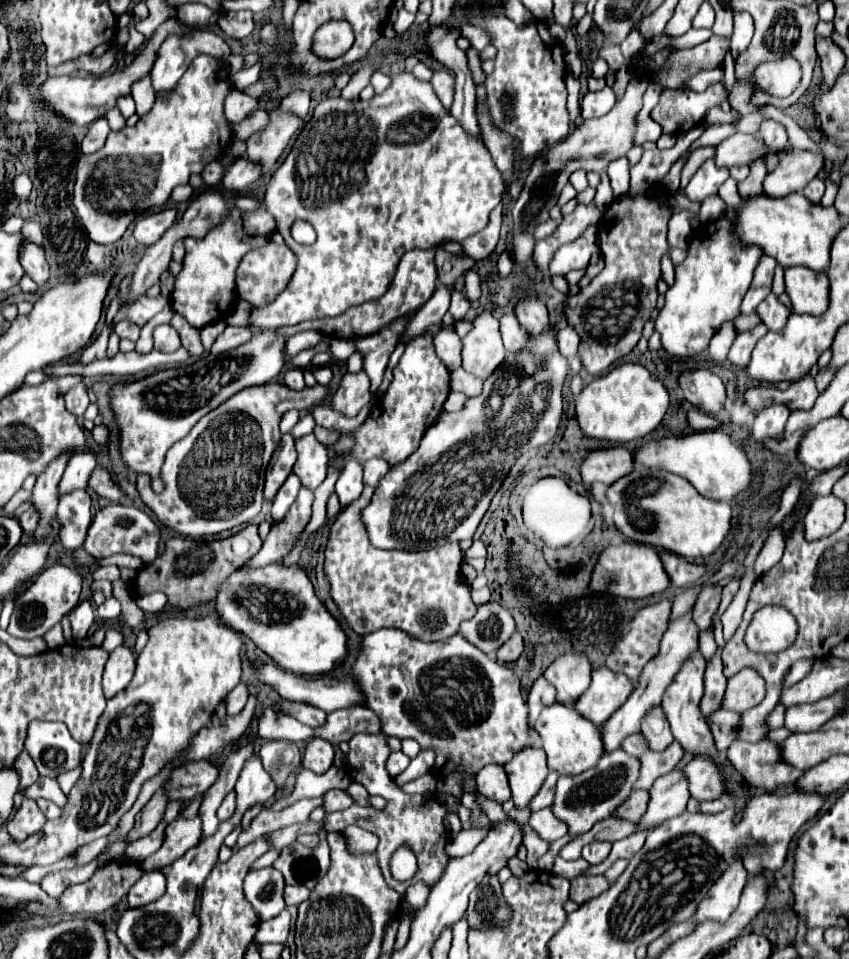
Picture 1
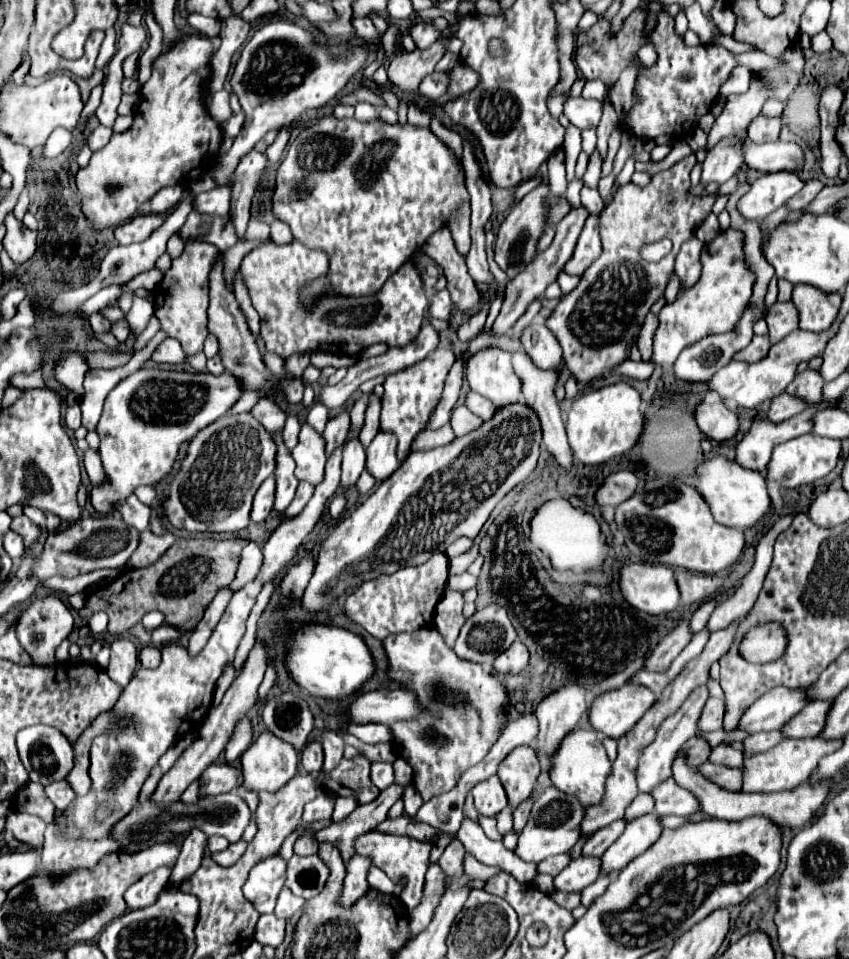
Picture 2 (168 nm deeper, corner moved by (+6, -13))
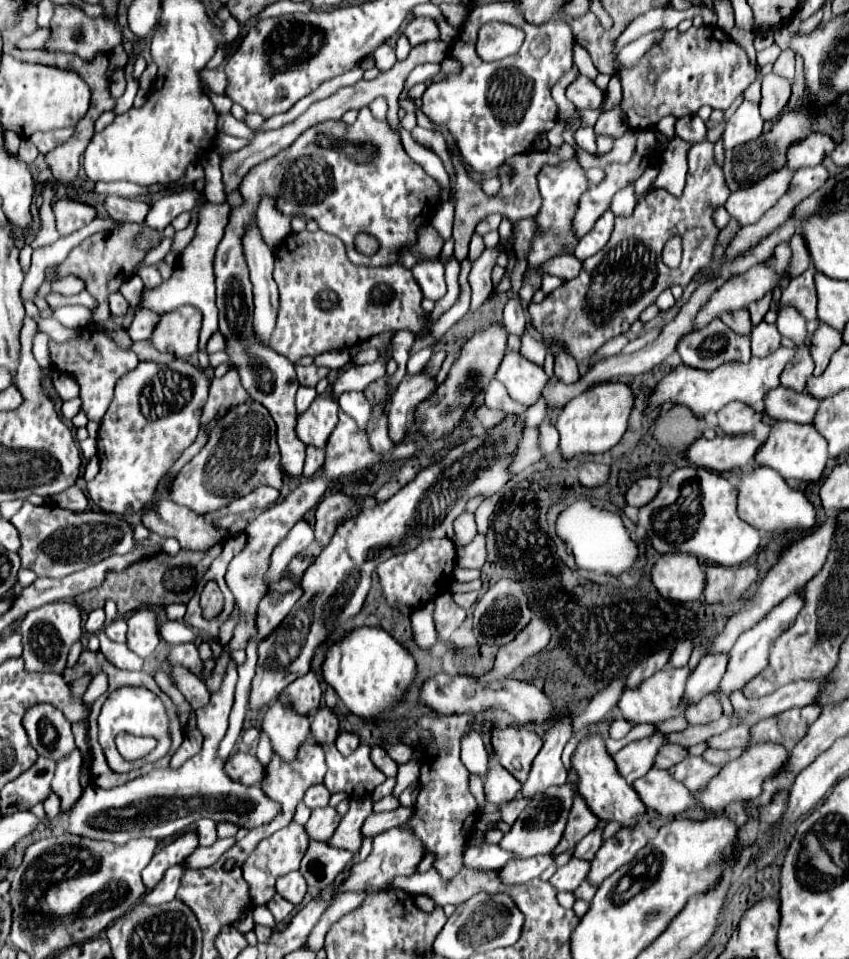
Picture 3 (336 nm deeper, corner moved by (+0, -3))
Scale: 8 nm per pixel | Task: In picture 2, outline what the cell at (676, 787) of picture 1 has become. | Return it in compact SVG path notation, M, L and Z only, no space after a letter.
M646 813L630 821L626 825L626 831L602 855L602 873L604 875L618 873L632 859L636 859L646 849L650 849L654 841L660 837L662 829L664 829L662 817L654 813Z

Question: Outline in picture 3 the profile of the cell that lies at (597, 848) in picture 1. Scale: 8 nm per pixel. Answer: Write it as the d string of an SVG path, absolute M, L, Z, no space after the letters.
M570 859L570 863L566 863L564 867L560 867L550 879L548 883L556 889L556 891L574 891L588 875L588 861L582 859Z

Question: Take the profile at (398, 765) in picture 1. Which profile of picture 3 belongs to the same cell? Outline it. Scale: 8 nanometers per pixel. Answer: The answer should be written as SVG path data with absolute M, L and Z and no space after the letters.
M372 747L372 751L370 751L370 759L372 759L372 763L374 763L386 777L396 777L396 769L398 769L398 765L396 765L394 759L386 753L384 747Z

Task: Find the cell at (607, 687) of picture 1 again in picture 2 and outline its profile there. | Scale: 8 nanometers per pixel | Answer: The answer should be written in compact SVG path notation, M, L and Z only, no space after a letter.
M628 683L620 689L596 695L588 705L588 723L598 733L618 739L634 727L654 699L656 697L648 687Z

